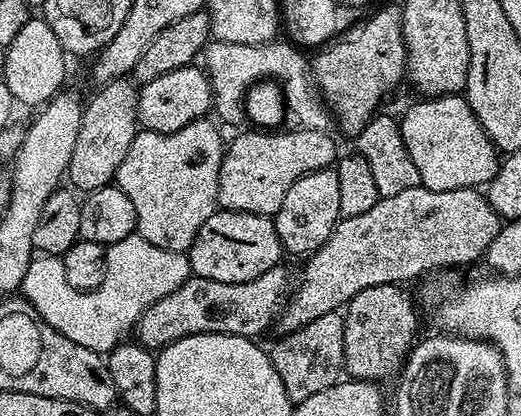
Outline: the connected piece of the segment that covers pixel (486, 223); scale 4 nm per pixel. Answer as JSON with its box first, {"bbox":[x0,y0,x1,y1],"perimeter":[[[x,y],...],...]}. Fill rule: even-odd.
{"bbox":[279,185,502,334],"perimeter":[[[420,185],[407,188],[407,192],[398,192],[395,196],[380,197],[368,212],[341,218],[331,236],[327,236],[325,243],[304,259],[305,271],[301,274],[301,283],[298,284],[293,299],[291,294],[279,314],[280,333],[290,334],[303,328],[303,324],[311,324],[311,320],[319,320],[319,316],[340,311],[364,289],[397,286],[411,281],[412,278],[420,279],[438,268],[465,266],[476,258],[484,259],[495,236],[499,236],[502,225],[501,215],[494,212],[488,197],[477,188],[429,190],[426,186]]]}

